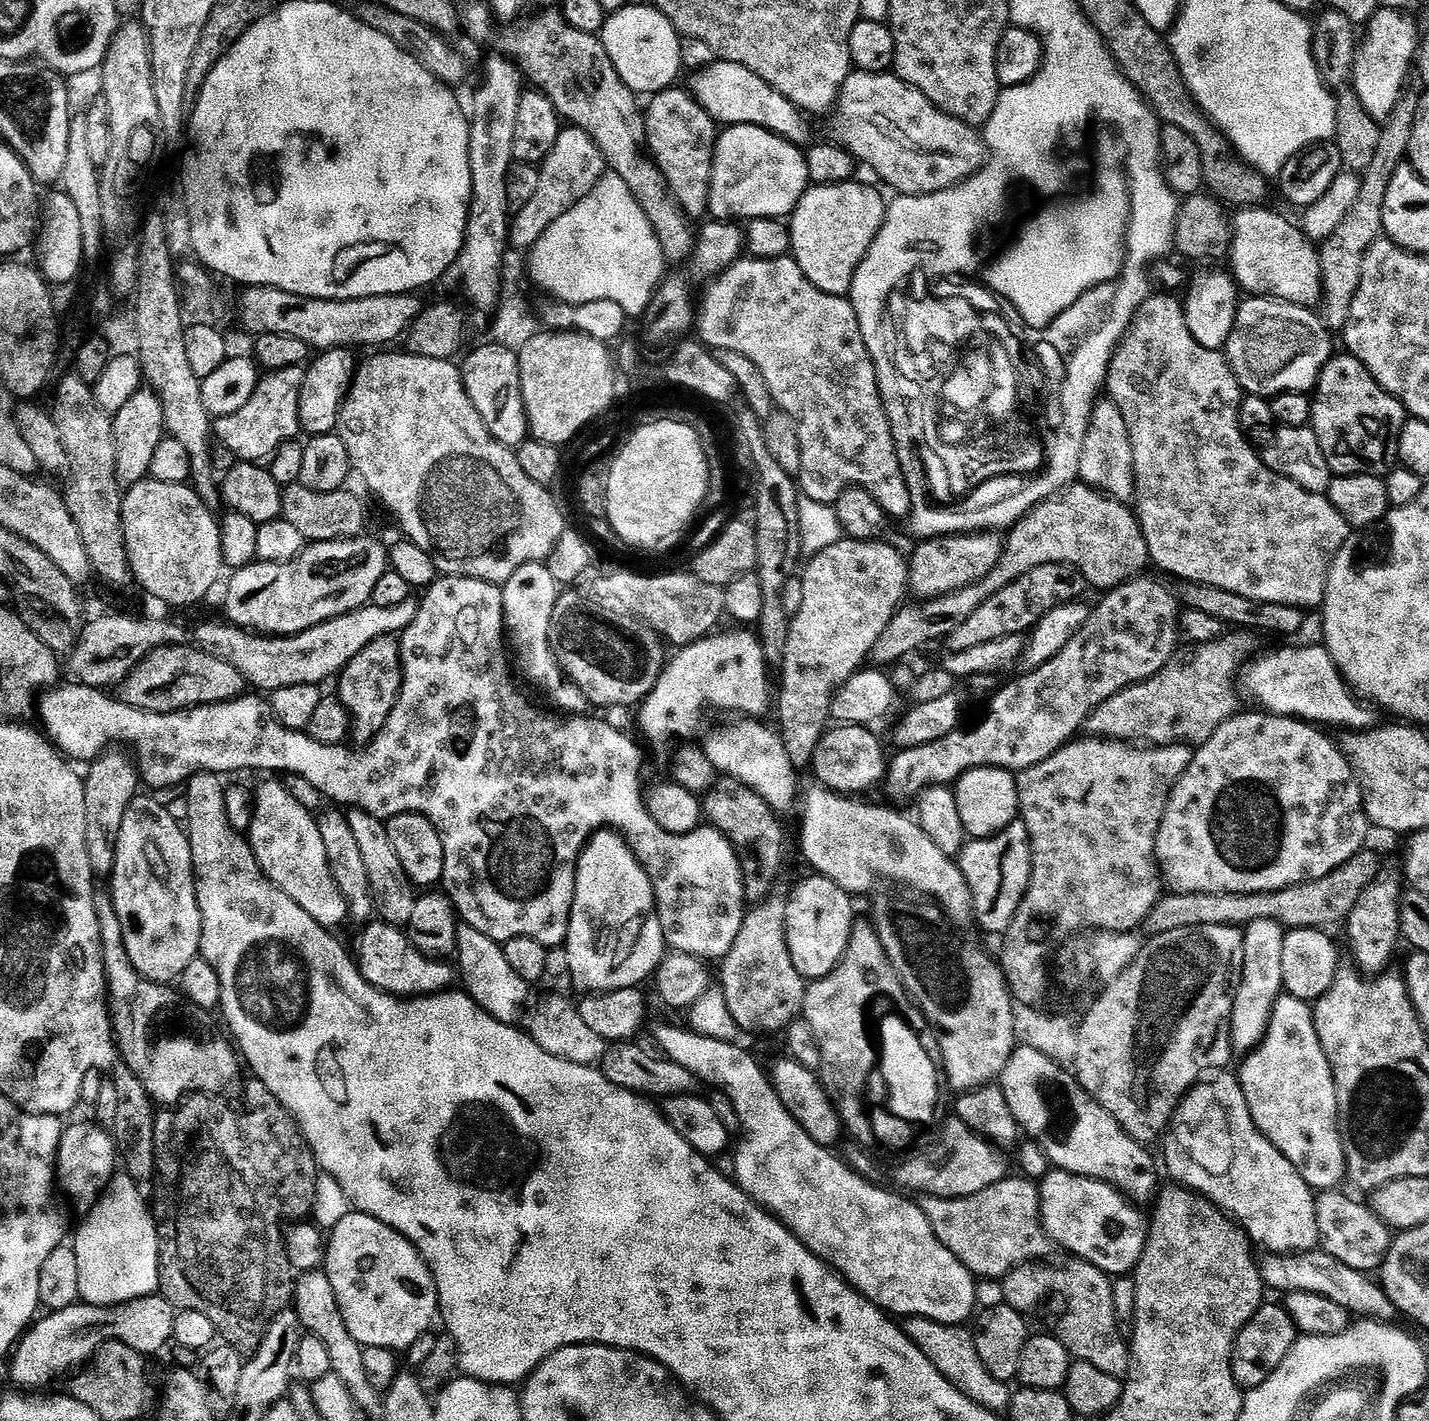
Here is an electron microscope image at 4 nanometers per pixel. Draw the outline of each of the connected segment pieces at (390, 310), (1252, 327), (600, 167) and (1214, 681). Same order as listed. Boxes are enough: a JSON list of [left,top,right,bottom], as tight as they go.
[[278,292,426,350],[1226,296,1334,398],[510,126,606,250],[1086,638,1237,746]]

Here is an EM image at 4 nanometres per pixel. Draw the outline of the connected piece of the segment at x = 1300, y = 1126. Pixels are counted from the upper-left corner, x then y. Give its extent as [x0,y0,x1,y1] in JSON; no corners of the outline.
[1238,995,1345,1190]

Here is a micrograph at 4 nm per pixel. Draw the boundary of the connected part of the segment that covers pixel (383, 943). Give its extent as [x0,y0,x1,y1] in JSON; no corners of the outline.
[354,922,453,998]

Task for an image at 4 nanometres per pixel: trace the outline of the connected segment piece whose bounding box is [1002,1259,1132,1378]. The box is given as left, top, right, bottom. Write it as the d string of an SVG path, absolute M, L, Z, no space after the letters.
M1073 1259L1071 1263L1065 1268L1043 1268L1045 1265L1040 1262L1021 1264L1020 1267L1003 1277L1003 1303L1010 1305L1014 1310L1028 1314L1048 1291L1057 1292L1064 1299L1064 1313L1060 1316L1060 1325L1054 1329L1054 1335L1062 1342L1062 1346L1066 1346L1068 1355L1072 1357L1073 1361L1081 1360L1090 1362L1090 1366L1098 1366L1098 1370L1103 1370L1105 1374L1114 1374L1121 1378L1127 1377L1132 1354L1129 1341L1125 1337L1124 1340L1120 1337L1122 1325L1116 1321L1114 1314L1112 1280L1102 1270L1098 1270L1093 1264L1086 1263L1085 1260Z

